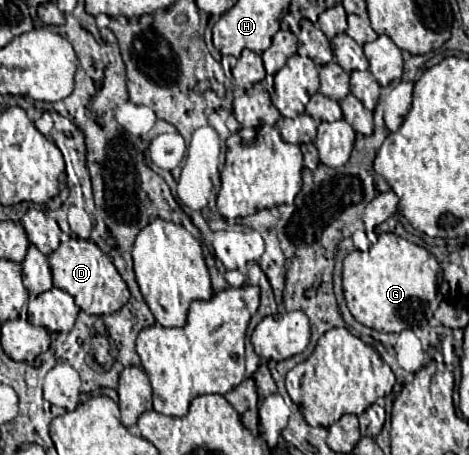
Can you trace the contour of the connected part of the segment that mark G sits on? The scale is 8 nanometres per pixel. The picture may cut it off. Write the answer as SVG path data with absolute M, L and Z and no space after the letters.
M382 233L370 251L346 255L342 273L346 305L358 323L384 333L400 333L428 323L442 301L438 295L438 271L440 263L430 251L394 233Z

